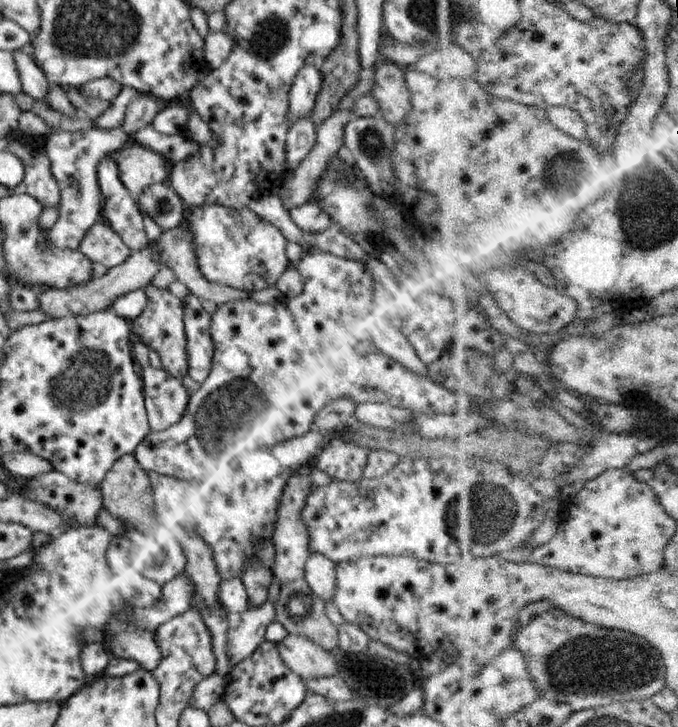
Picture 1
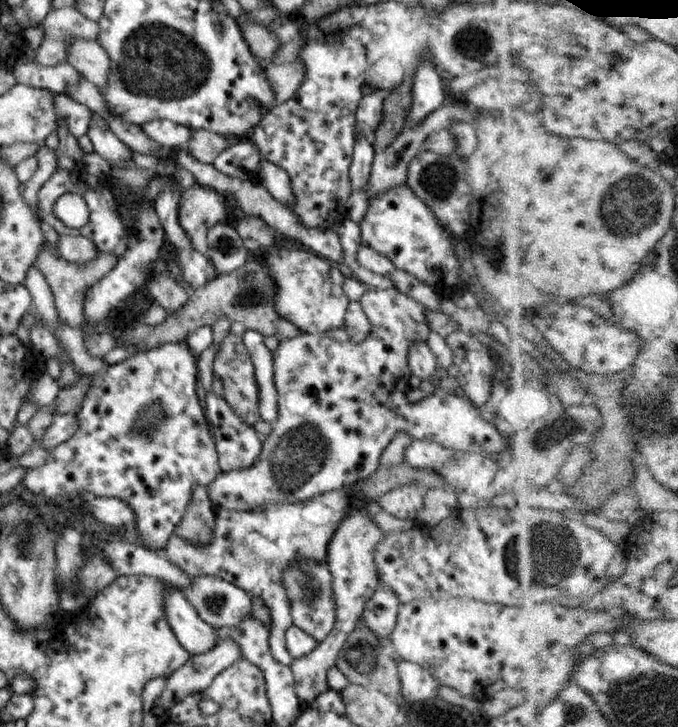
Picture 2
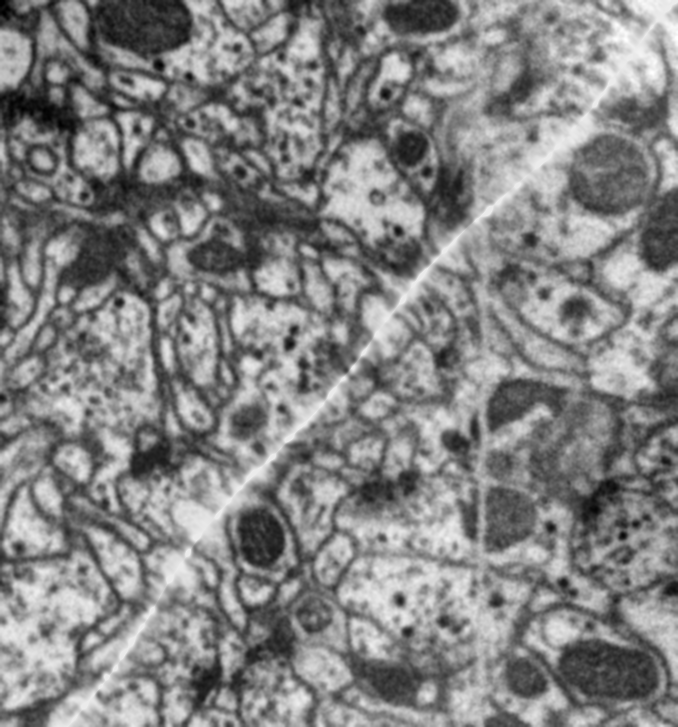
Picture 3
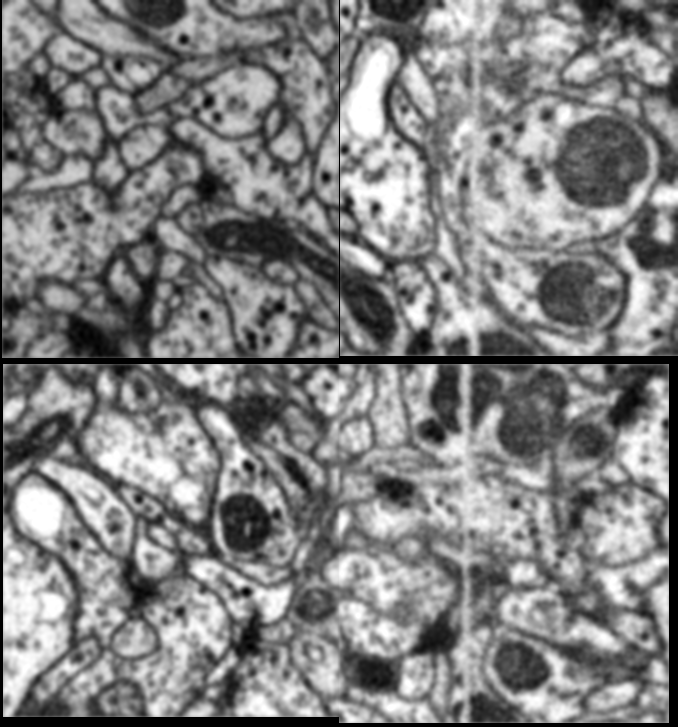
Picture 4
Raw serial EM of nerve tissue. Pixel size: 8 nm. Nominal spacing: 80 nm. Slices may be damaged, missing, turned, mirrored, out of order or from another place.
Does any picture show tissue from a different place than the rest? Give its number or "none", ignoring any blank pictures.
none

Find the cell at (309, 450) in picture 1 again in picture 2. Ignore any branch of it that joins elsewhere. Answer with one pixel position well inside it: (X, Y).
(252, 548)

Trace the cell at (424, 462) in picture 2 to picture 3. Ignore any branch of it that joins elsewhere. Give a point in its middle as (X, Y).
(380, 403)

